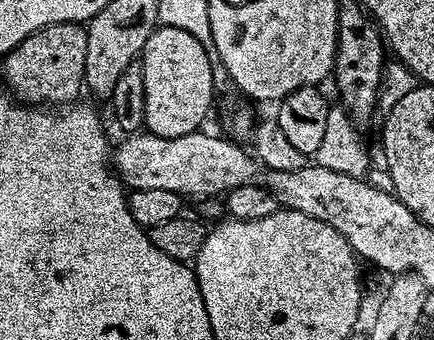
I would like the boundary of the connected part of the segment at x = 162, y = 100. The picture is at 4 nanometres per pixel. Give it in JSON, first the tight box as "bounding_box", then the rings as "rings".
{"bounding_box":[140,26,216,138],"rings":[[[163,26],[154,29],[140,57],[146,95],[145,127],[149,131],[164,138],[180,138],[199,131],[202,120],[211,115],[210,103],[215,103],[216,95],[207,49],[185,30]]]}

